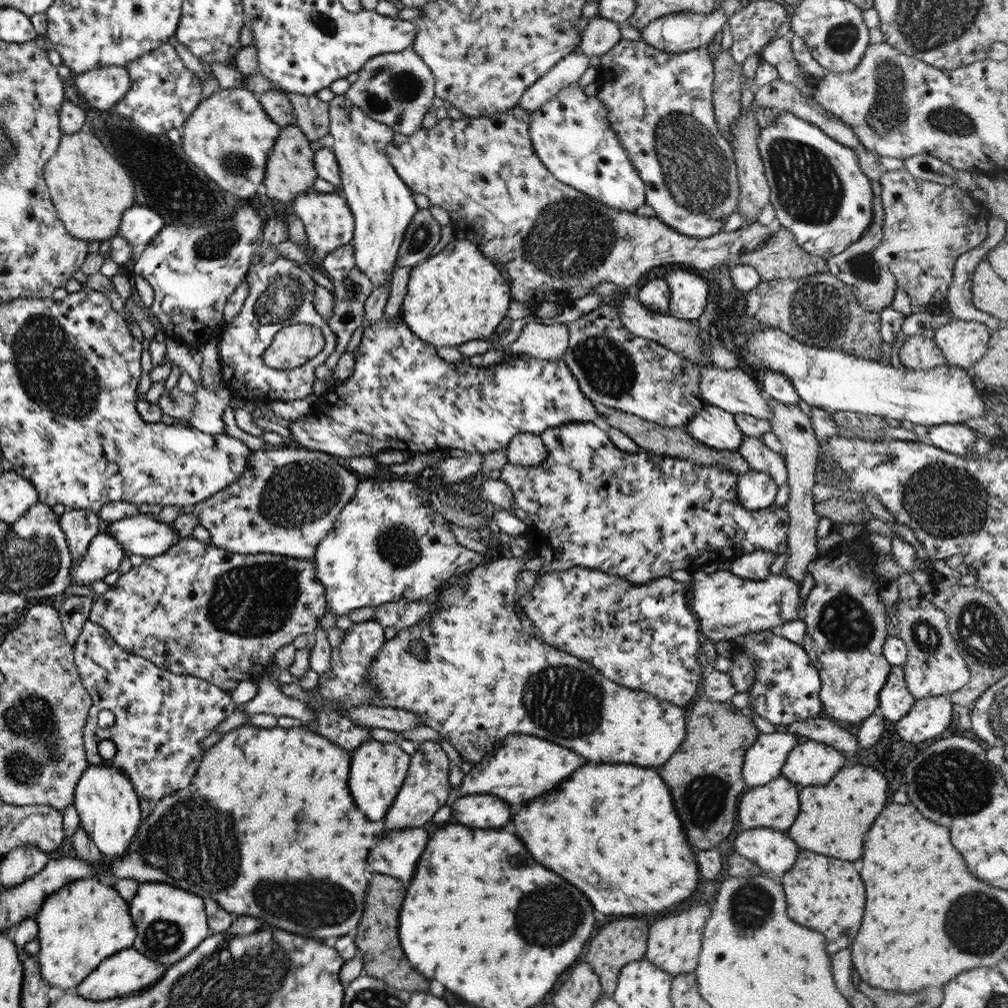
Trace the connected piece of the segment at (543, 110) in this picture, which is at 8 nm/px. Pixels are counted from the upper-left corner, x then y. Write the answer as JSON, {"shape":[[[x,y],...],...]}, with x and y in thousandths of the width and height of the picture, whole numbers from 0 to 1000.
{"shape":[[[567,81],[534,109],[527,110],[524,121],[527,145],[539,165],[555,181],[598,203],[628,211],[639,203],[638,181],[605,128],[601,107],[588,94],[581,95],[577,88]]]}

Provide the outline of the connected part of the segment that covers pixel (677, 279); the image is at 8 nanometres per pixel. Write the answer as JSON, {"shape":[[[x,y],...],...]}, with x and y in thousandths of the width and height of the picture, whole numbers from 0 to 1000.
{"shape":[[[669,266],[659,272],[658,278],[665,289],[660,313],[686,318],[697,312],[703,295],[702,282],[697,276]]]}

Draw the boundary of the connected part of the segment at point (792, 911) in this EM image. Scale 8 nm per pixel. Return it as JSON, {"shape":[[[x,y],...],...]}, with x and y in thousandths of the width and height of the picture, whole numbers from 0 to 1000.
{"shape":[[[793,845],[785,863],[780,863],[775,871],[775,881],[781,891],[781,909],[793,919],[801,919],[818,929],[818,944],[826,946],[840,940],[852,921],[856,907],[856,877],[844,855],[818,851],[807,845]]]}

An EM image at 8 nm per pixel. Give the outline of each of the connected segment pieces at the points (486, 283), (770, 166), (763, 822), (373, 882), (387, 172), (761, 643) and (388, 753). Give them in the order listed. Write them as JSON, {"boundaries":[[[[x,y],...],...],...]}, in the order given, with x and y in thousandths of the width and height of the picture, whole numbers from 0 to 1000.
{"boundaries":[[[[450,237],[434,252],[410,265],[396,313],[404,326],[424,342],[453,343],[465,337],[484,339],[507,300],[505,281],[473,243]]],[[[780,109],[769,110],[770,118],[763,125],[753,127],[750,144],[758,165],[758,174],[764,187],[762,201],[769,209],[769,220],[782,228],[788,239],[808,255],[822,256],[836,250],[854,236],[863,223],[864,188],[862,178],[855,172],[842,145],[822,137],[810,125],[787,115]]],[[[769,772],[759,780],[745,781],[732,794],[731,817],[735,823],[761,820],[781,823],[791,810],[791,784],[783,773]]],[[[371,865],[366,866],[365,870],[361,902],[350,932],[353,941],[359,946],[360,966],[379,972],[384,978],[394,982],[408,982],[408,984],[424,982],[424,972],[406,958],[394,935],[394,907],[396,907],[396,897],[400,893],[398,875],[396,872]]],[[[331,94],[331,96],[325,101],[325,116],[326,116],[326,135],[330,136],[330,144],[326,147],[331,153],[332,159],[335,163],[336,173],[337,173],[337,187],[335,191],[339,193],[342,197],[342,200],[345,202],[346,208],[350,213],[351,218],[351,227],[349,232],[348,244],[350,245],[351,251],[351,260],[354,264],[354,268],[358,268],[359,272],[362,272],[363,276],[366,276],[366,280],[370,283],[370,286],[385,286],[388,284],[388,272],[390,266],[392,265],[392,255],[394,254],[394,249],[396,248],[396,243],[398,242],[398,237],[400,231],[402,230],[402,225],[410,212],[412,212],[416,207],[408,195],[407,187],[394,175],[394,172],[391,170],[391,167],[388,165],[388,162],[385,160],[385,155],[382,151],[382,146],[388,138],[391,136],[391,131],[389,127],[386,127],[383,123],[378,123],[365,115],[362,115],[354,105],[350,105],[348,100],[342,94]]],[[[751,625],[733,633],[730,649],[735,646],[743,646],[748,655],[748,676],[741,685],[742,706],[752,708],[767,720],[780,720],[789,715],[795,716],[816,709],[812,691],[813,673],[795,640],[783,637],[774,630]]],[[[372,733],[354,740],[347,750],[344,780],[350,790],[350,796],[366,813],[378,813],[399,779],[407,755],[406,750],[392,736],[380,737]]]]}

